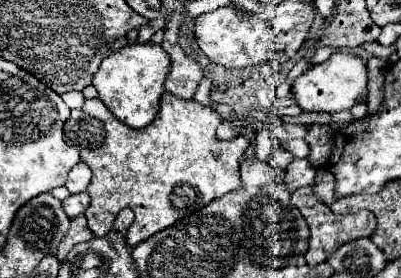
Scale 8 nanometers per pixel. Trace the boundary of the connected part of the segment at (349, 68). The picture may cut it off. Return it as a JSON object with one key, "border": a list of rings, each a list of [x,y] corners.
{"border":[[[337,52],[337,54],[331,54],[325,62],[313,64],[305,74],[301,74],[293,82],[293,92],[295,92],[297,104],[305,112],[321,110],[321,112],[335,114],[343,110],[351,110],[357,102],[367,100],[367,80],[369,80],[367,66],[359,56]]]}

